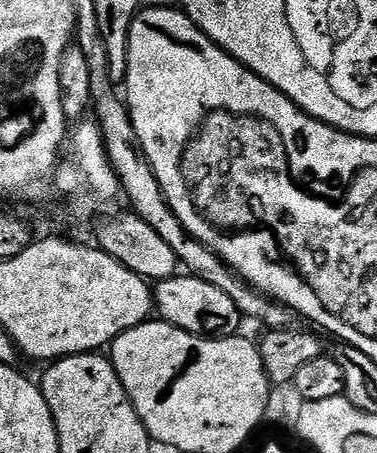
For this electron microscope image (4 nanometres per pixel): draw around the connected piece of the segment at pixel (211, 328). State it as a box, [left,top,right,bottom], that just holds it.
[153,274,244,340]

